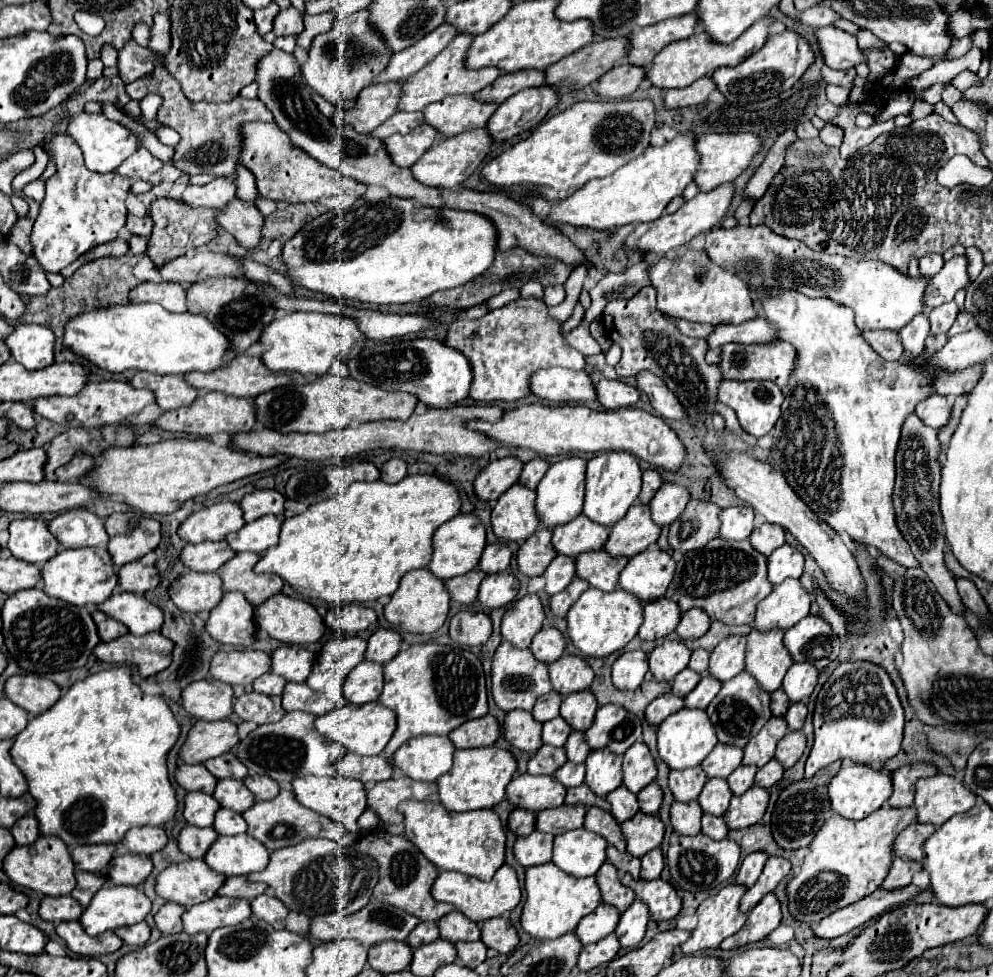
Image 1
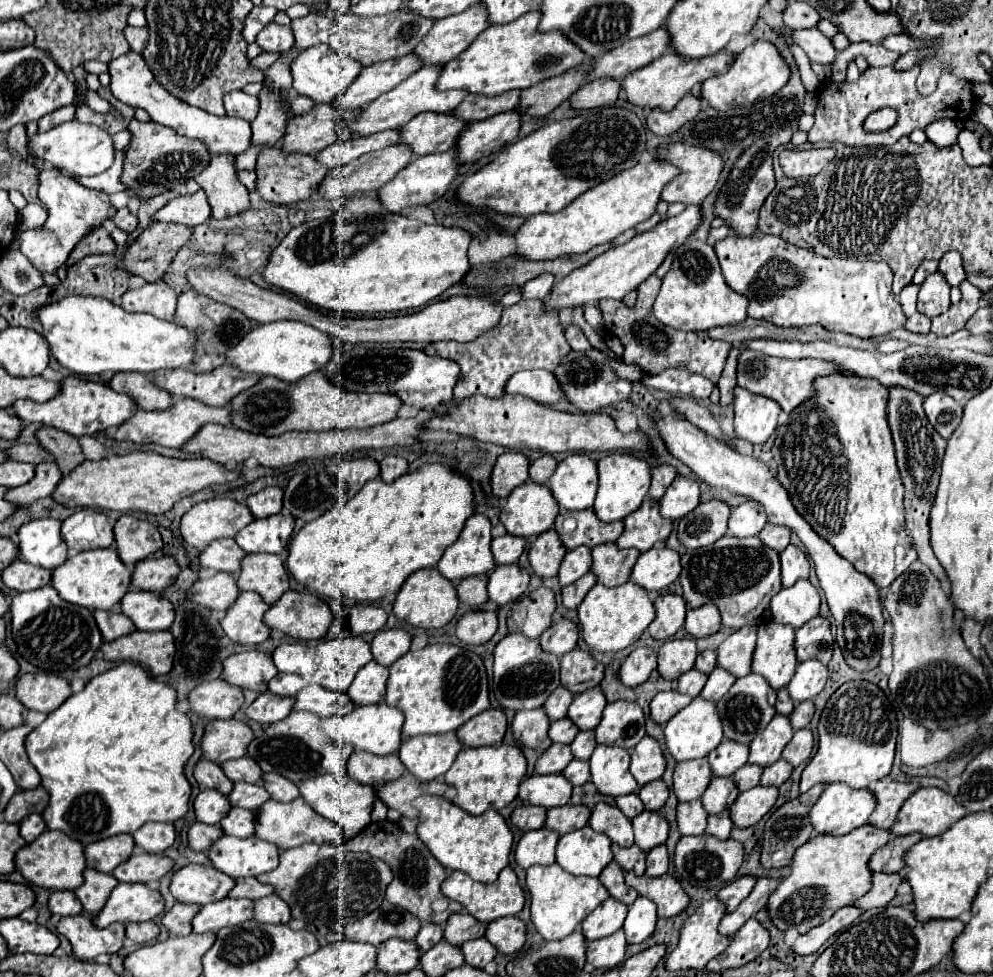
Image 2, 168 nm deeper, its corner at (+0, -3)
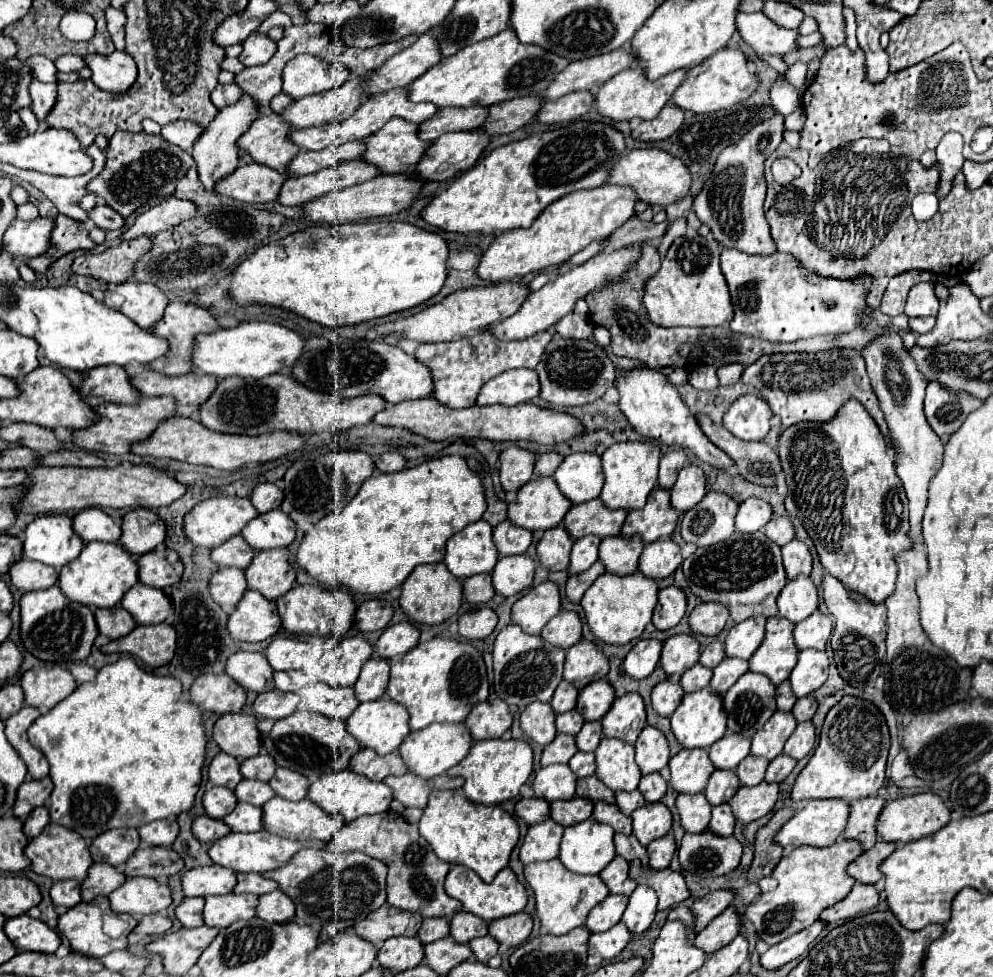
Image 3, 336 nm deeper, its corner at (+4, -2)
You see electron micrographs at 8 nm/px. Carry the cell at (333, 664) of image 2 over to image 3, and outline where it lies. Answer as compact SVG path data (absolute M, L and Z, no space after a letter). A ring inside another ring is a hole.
M301 636L309 638L292 637L293 640L301 640L307 644L307 654L305 654L305 662L303 662L303 668L299 670L274 670L274 672L287 671L295 672L295 690L289 690L293 694L299 696L299 690L305 688L305 686L311 686L311 684L317 684L317 682L323 682L323 684L329 684L331 688L347 688L351 686L354 690L354 684L359 678L359 672L361 672L361 666L371 658L373 654L373 646L361 636L351 636L349 638L337 639L334 636Z

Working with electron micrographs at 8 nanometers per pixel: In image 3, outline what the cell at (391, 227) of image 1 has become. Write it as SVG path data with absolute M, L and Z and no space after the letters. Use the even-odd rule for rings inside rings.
M405 222L313 224L249 254L231 272L227 296L243 308L251 304L277 306L327 328L351 326L415 308L433 298L445 282L447 256L447 242L437 232L427 232Z

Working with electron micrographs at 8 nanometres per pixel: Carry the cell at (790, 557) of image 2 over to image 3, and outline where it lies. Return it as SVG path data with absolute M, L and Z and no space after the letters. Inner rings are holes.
M791 540L789 544L783 546L783 564L785 564L785 572L787 578L793 580L799 574L811 574L813 568L813 558L809 552L809 546L801 540Z

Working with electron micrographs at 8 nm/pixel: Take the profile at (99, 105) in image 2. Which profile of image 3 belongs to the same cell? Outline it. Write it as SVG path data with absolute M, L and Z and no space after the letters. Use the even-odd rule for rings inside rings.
M35 56L35 58L29 58L27 60L29 68L33 70L33 76L41 82L57 82L55 74L57 74L57 68L55 64L49 60L49 58L41 58L41 56Z

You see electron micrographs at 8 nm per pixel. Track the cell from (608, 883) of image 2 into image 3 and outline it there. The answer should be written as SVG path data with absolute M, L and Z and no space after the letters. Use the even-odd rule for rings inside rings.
M615 856L609 866L599 874L601 880L607 884L611 894L623 894L623 896L631 896L631 892L635 890L637 882L633 882L629 878L629 862L621 856Z

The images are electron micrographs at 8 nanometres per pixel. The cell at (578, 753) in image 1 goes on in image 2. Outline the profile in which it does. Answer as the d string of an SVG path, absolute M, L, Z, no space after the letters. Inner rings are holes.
M579 731L577 737L571 743L573 757L581 759L581 761L587 761L591 757L595 745L597 745L597 741L595 741L595 733L593 731Z

